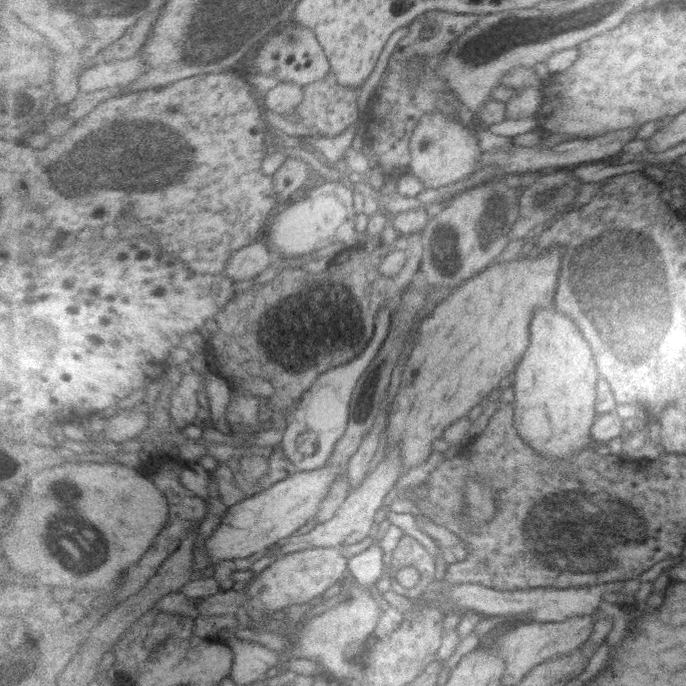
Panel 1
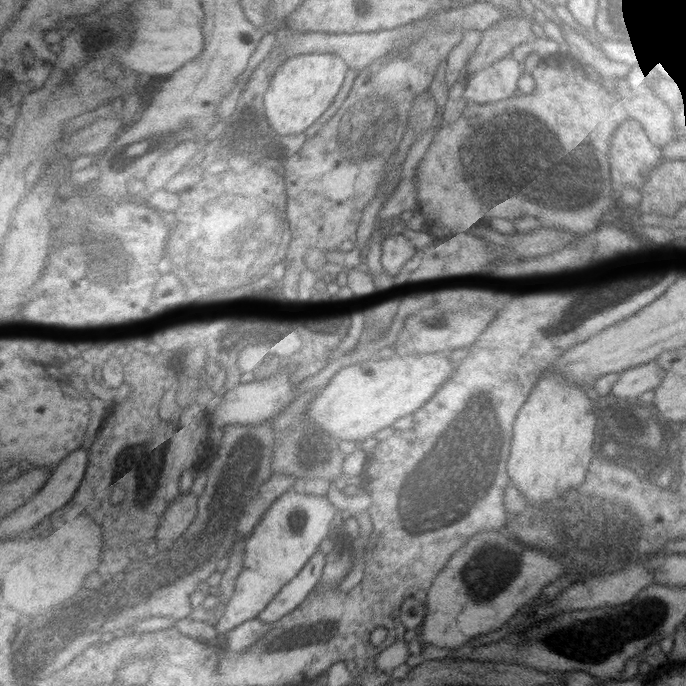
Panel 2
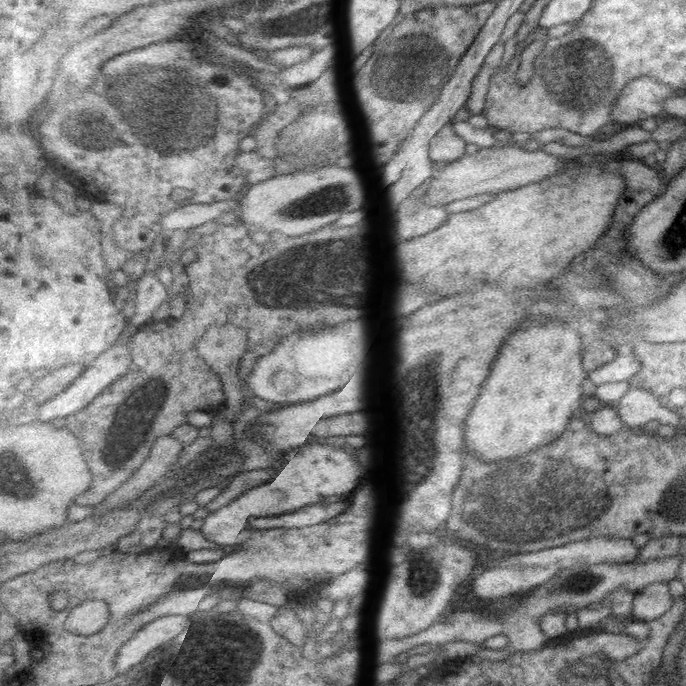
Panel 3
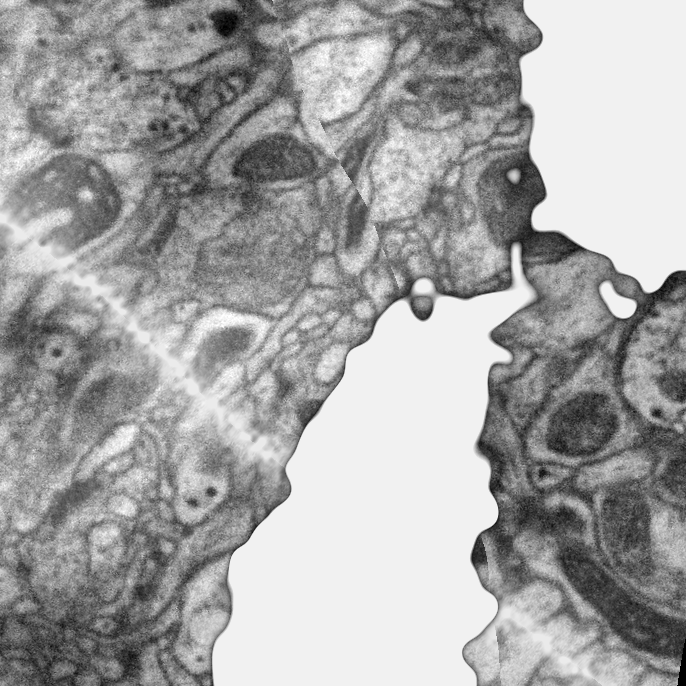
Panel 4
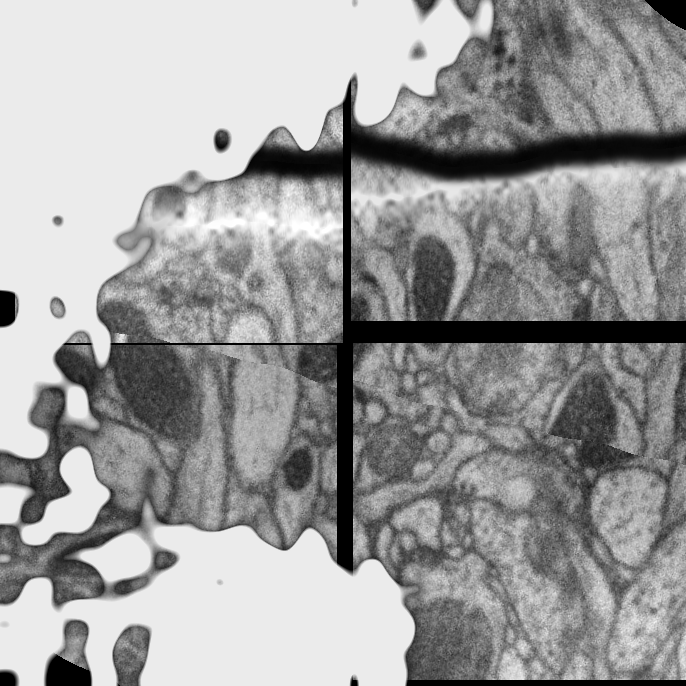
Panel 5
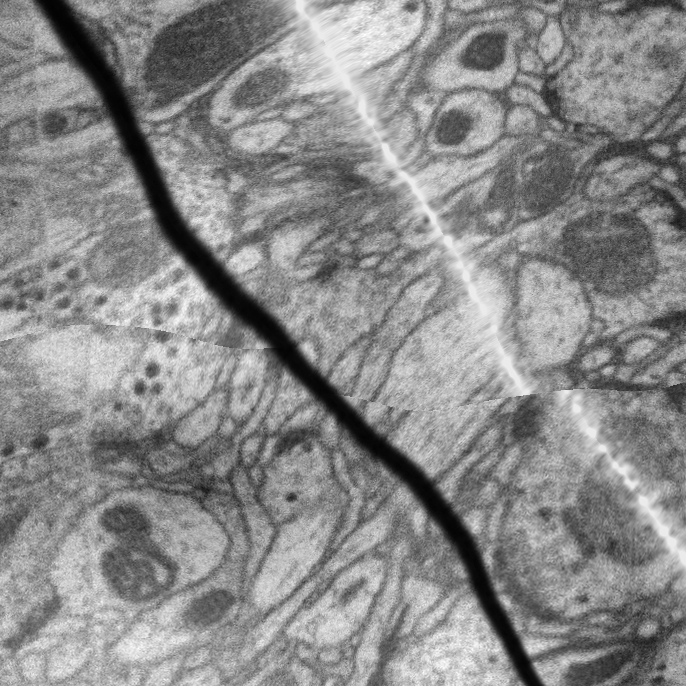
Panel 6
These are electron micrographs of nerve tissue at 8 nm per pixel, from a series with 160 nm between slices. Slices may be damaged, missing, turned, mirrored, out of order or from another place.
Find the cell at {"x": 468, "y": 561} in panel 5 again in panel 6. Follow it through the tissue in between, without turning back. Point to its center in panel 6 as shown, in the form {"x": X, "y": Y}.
{"x": 624, "y": 71}

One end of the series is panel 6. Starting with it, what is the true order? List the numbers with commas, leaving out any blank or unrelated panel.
6, 1, 3, 2, 5, 4

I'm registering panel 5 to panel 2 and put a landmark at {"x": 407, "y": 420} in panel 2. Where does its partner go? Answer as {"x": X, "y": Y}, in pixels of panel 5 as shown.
{"x": 225, "y": 365}

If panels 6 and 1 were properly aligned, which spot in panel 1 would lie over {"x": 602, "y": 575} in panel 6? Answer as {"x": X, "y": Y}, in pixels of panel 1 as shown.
{"x": 541, "y": 571}

